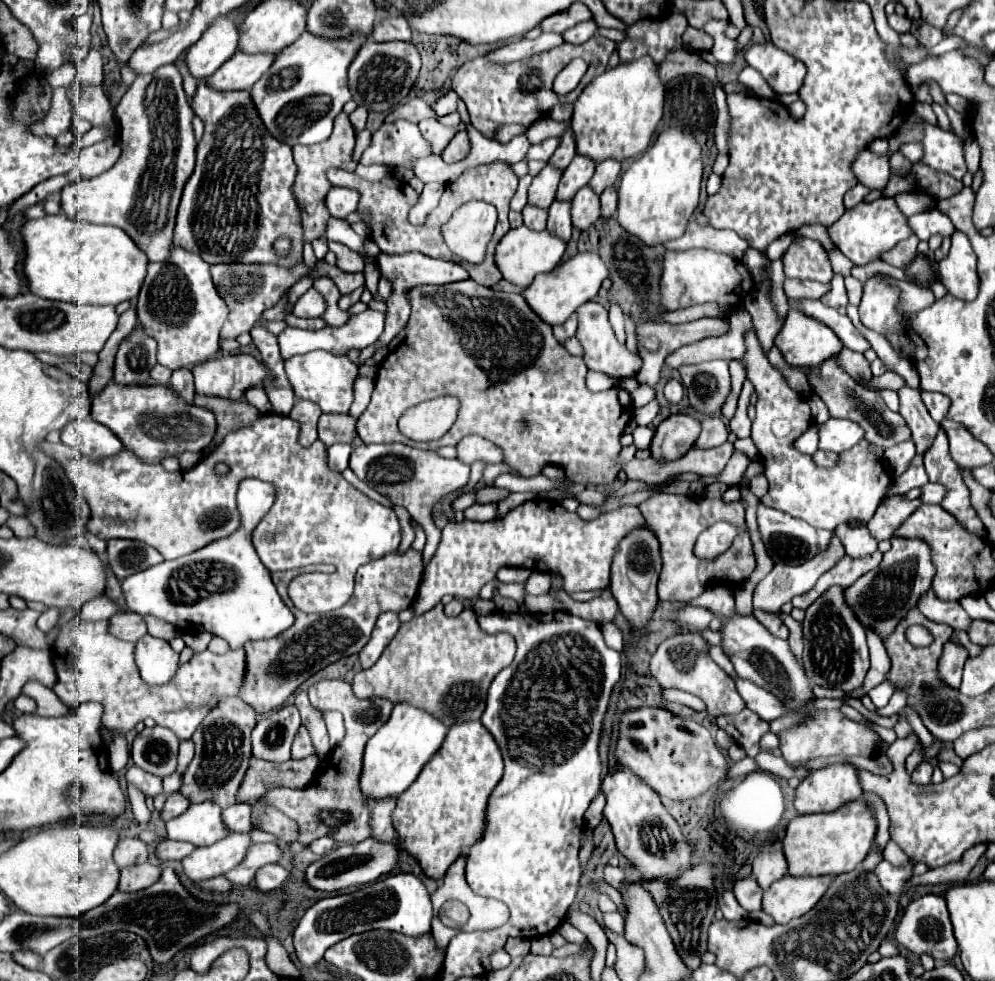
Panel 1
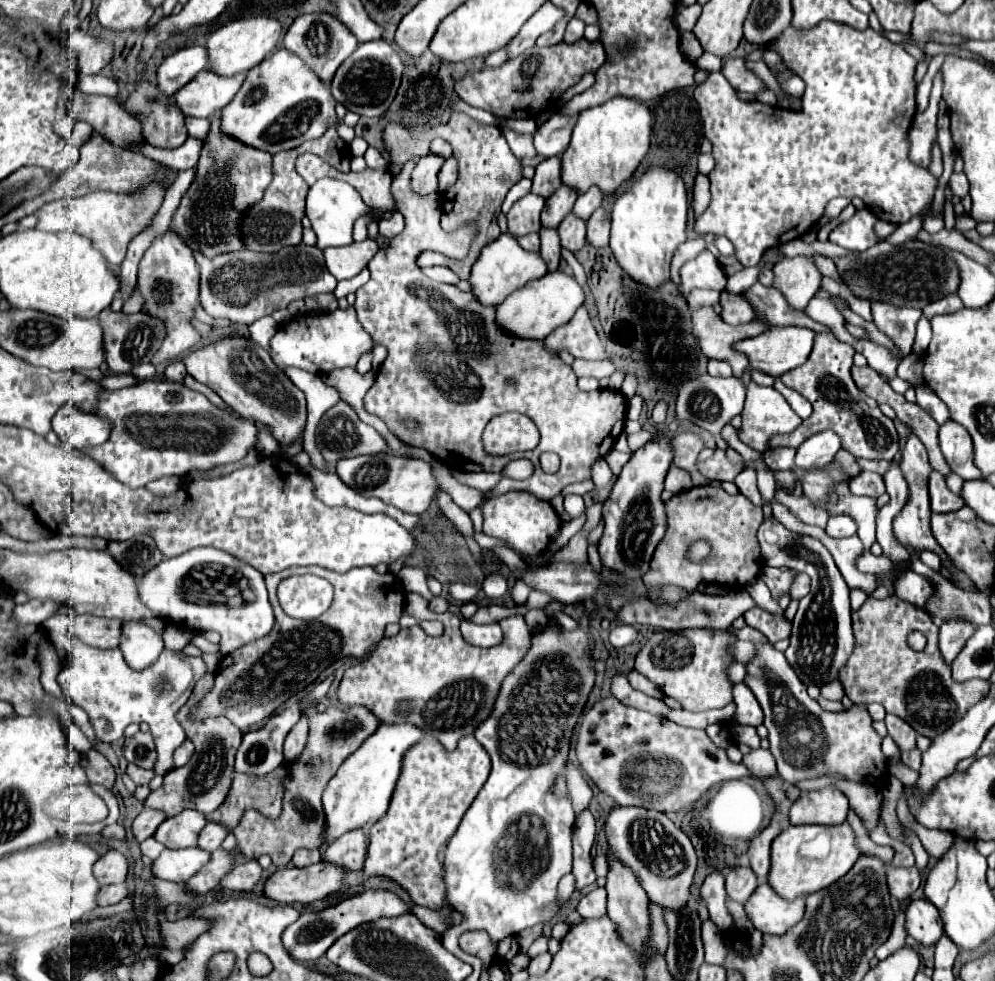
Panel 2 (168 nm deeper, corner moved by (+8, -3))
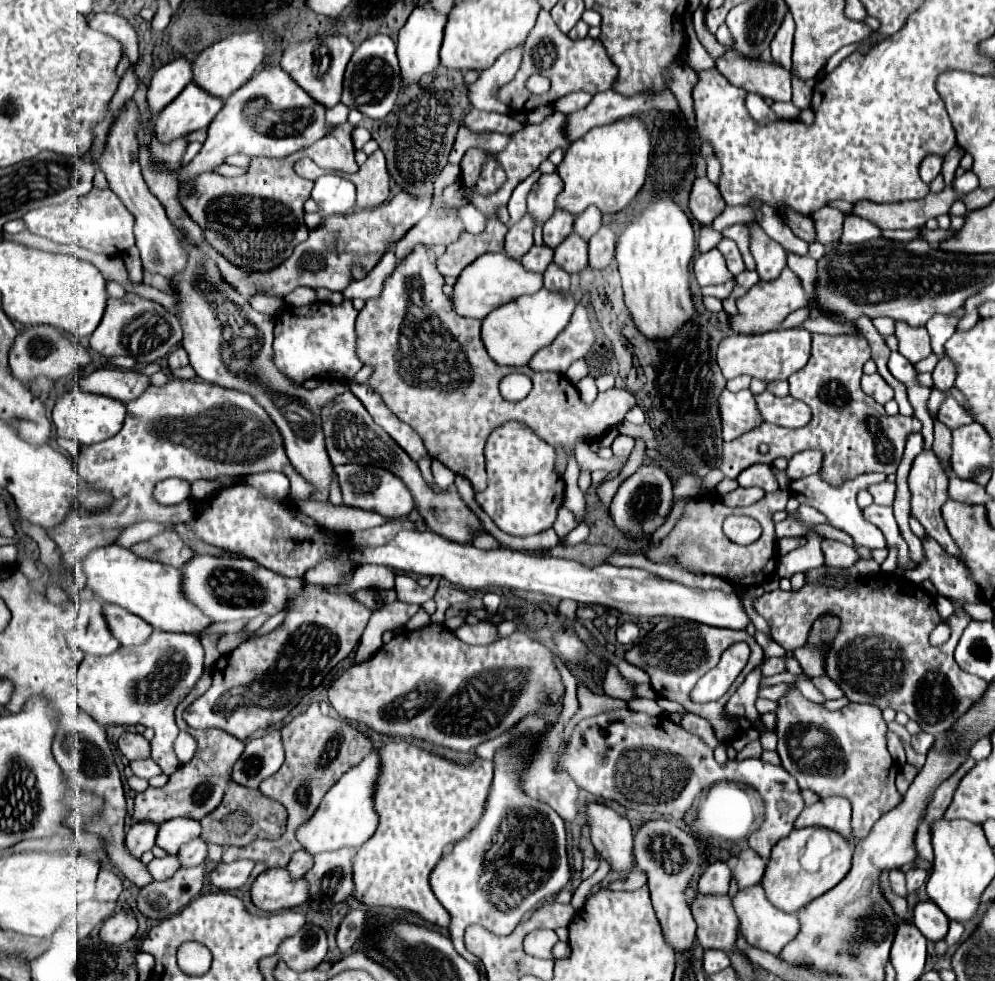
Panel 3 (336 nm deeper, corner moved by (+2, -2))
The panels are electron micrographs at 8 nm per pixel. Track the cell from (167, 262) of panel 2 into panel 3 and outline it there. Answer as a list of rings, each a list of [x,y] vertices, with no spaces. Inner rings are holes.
[[[129,100],[115,116],[107,132],[107,140],[101,150],[101,156],[97,158],[97,164],[99,170],[105,174],[109,188],[123,200],[127,210],[135,216],[135,240],[137,240],[137,248],[141,250],[143,266],[163,276],[173,276],[175,272],[185,268],[187,254],[179,242],[175,226],[171,226],[171,220],[163,210],[163,204],[149,192],[147,184],[143,182],[139,162],[135,162],[135,152],[139,152],[139,138],[137,138],[139,128],[141,128],[141,112],[137,104]]]

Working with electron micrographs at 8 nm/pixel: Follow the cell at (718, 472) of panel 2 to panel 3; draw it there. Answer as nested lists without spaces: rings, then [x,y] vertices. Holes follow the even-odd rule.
[[[813,334],[811,338],[813,348],[809,362],[789,378],[791,396],[801,398],[807,406],[811,406],[811,422],[797,430],[763,424],[737,440],[725,442],[721,472],[727,478],[737,478],[737,474],[751,464],[771,464],[779,456],[789,460],[795,452],[803,450],[819,450],[823,454],[823,470],[819,470],[819,476],[827,478],[831,486],[839,486],[845,478],[857,478],[867,472],[897,472],[907,436],[919,432],[921,422],[915,416],[887,416],[883,406],[861,390],[861,368],[871,358],[869,342],[863,336]],[[761,444],[767,444],[767,452],[761,452]]]

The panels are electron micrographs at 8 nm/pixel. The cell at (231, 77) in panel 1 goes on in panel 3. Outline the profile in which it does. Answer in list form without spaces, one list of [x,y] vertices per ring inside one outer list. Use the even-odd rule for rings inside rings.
[[[193,82],[185,86],[183,94],[175,98],[155,116],[155,136],[159,142],[173,142],[195,130],[203,130],[211,124],[215,114],[221,110],[223,100],[209,96]]]

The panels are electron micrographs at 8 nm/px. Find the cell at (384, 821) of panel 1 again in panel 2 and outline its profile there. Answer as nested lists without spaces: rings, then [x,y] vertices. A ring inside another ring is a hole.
[[[357,829],[341,835],[341,839],[335,839],[327,851],[325,861],[339,863],[345,867],[345,871],[359,871],[365,863],[369,847],[369,833],[367,829]]]

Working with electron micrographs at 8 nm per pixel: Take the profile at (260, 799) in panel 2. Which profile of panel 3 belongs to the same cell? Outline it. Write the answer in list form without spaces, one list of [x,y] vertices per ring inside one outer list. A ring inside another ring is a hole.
[[[231,782],[219,808],[215,808],[211,814],[207,814],[207,818],[201,820],[203,828],[201,838],[207,844],[247,846],[255,838],[267,838],[267,840],[279,838],[285,830],[285,824],[287,824],[287,810],[283,808],[283,804],[265,798],[259,790],[249,790],[245,786]]]

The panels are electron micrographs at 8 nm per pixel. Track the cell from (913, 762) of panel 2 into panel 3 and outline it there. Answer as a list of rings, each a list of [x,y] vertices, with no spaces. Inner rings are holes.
[[[927,732],[915,734],[915,736],[913,736],[913,740],[911,740],[911,746],[913,746],[917,752],[927,754],[927,752],[929,752],[929,748],[933,746],[933,736],[931,736],[931,734],[927,734]]]

